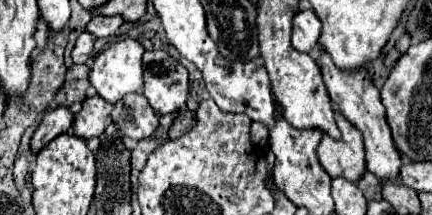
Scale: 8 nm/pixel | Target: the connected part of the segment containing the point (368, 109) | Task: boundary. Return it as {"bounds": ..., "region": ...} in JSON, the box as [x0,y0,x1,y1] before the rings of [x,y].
{"bounds":[315,52,401,182],"region":[[[321,52],[319,56],[321,58],[317,58],[315,62],[321,68],[321,74],[323,74],[331,102],[363,134],[363,144],[365,144],[365,154],[367,154],[367,170],[373,172],[375,176],[379,176],[381,180],[399,182],[401,158],[399,158],[399,152],[393,144],[391,130],[389,130],[387,120],[385,120],[385,108],[381,104],[379,90],[375,88],[369,72],[365,68],[359,68],[359,72],[339,72],[339,68],[335,68],[335,64],[327,56],[327,52]]]}

